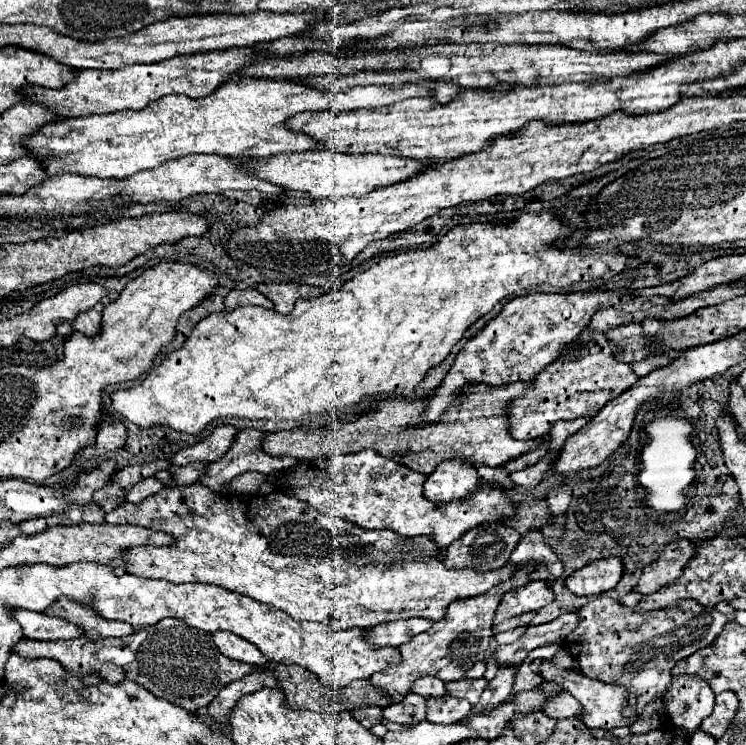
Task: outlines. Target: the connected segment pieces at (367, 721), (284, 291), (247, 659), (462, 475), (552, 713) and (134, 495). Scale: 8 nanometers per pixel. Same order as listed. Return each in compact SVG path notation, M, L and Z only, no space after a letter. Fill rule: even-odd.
M365 706L365 718L363 718L363 710L355 710L351 714L355 714L359 724L363 724L365 728L371 728L371 726L375 726L375 724L379 724L383 720L379 706Z
M293 282L259 284L257 290L271 298L275 302L275 310L283 315L293 311L297 298L313 298L323 294L321 288Z
M215 632L213 640L215 640L215 646L231 660L239 660L245 664L259 664L259 666L269 662L267 656L263 656L251 642L247 642L241 636L235 636L229 632Z
M463 456L443 460L425 480L425 498L431 502L461 500L477 488L479 476L473 464L465 464Z
M563 692L561 696L557 696L557 700L549 700L549 708L545 708L545 714L549 718L561 720L561 718L579 718L581 710L583 710L581 704L573 700L569 692Z
M145 478L145 480L141 480L141 482L137 482L129 492L127 492L127 496L125 496L125 500L127 502L131 502L131 504L139 504L141 500L145 500L147 496L151 496L151 494L155 494L155 492L159 492L163 488L163 482L159 482L157 478Z

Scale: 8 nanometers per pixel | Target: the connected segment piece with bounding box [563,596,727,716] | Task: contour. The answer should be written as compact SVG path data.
M597 596L589 600L581 610L579 610L579 626L565 638L563 646L565 650L579 662L579 668L585 676L595 678L595 680L605 680L609 684L621 684L629 688L637 696L637 716L641 716L643 708L649 702L661 700L671 684L671 668L691 656L693 652L707 648L713 644L713 640L719 636L721 628L727 624L727 618L713 610L713 608L701 608L695 600L679 600L671 608L663 610L653 610L653 612L633 612L627 606L621 606L613 598L607 596Z

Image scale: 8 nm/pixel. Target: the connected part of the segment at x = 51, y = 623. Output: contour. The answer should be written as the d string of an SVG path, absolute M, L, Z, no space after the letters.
M25 608L13 612L13 618L21 624L25 638L31 640L67 640L83 636L83 630L61 618L49 618L41 612L29 612Z

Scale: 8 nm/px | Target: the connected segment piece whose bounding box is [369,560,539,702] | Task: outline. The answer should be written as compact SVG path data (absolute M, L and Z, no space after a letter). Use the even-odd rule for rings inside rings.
M529 560L523 568L517 568L517 572L513 572L513 578L509 578L505 584L493 586L489 592L485 592L481 596L455 600L453 604L449 604L443 620L437 620L427 632L417 634L417 636L413 636L413 640L399 646L401 662L397 666L391 666L385 672L373 674L369 678L369 682L375 688L383 690L393 702L401 702L411 692L413 682L421 676L435 676L441 682L453 682L453 680L463 678L465 672L475 662L489 658L489 642L493 636L493 632L491 632L493 616L495 616L495 610L497 610L503 594L529 584L529 574L537 568L537 564L539 564L537 560Z

